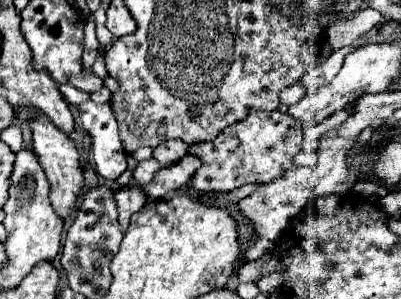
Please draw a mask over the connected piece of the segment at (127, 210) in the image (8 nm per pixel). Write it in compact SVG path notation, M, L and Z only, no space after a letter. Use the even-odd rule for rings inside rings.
M128 187L128 189L120 189L114 195L116 207L118 207L118 223L120 223L120 231L128 229L130 217L140 211L144 207L144 193L140 187Z

